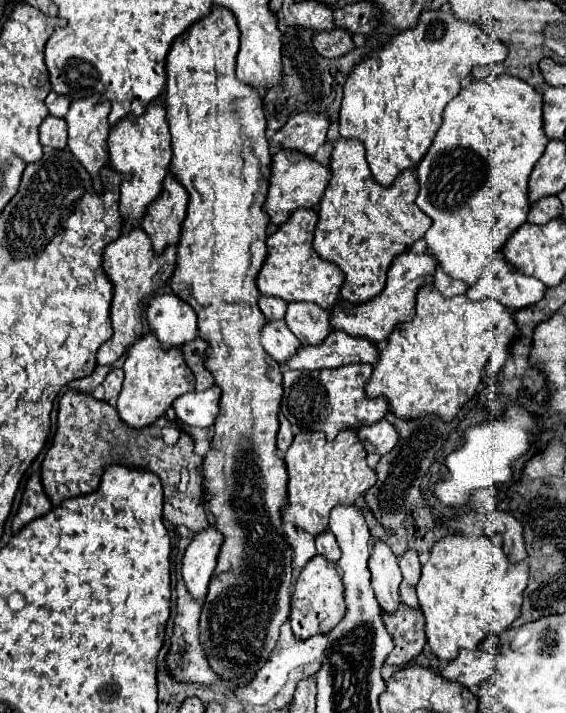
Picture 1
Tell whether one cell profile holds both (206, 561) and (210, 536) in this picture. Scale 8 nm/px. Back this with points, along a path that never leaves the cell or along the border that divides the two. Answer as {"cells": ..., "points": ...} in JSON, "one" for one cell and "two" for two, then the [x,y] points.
{"cells":"one","points":[[208,551]]}

